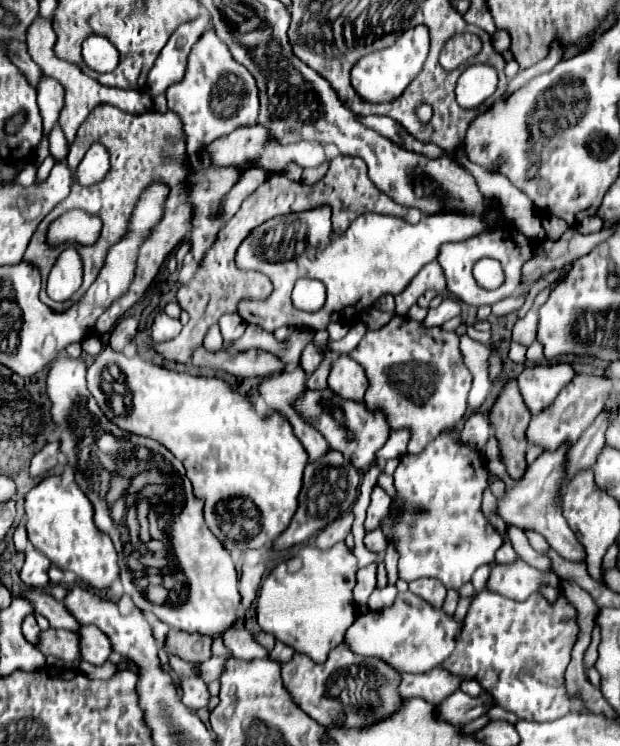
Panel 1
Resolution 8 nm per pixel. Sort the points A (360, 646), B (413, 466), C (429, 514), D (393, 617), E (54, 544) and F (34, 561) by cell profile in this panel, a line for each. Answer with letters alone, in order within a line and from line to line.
A D
B C
E
F

